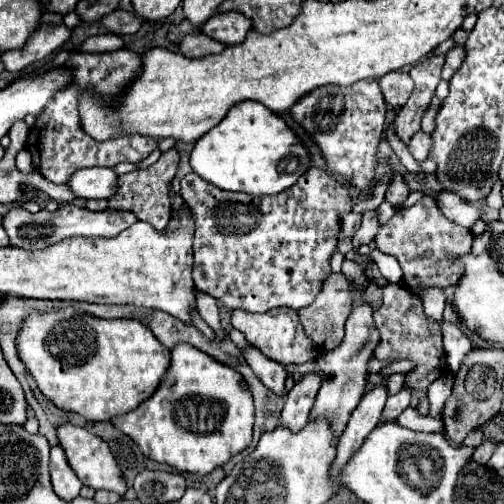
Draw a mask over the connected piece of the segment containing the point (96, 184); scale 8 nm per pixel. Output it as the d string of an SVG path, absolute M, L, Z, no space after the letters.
M106 167L78 169L70 175L66 187L80 199L108 199L116 191L116 173Z

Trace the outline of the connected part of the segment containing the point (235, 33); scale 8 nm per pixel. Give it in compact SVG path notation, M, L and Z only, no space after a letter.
M236 11L218 13L202 25L204 35L208 35L224 45L242 43L248 31L250 31L250 21L242 13L236 13Z

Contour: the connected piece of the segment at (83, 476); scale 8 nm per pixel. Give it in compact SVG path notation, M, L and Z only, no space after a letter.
M70 423L62 425L58 429L58 439L60 439L60 445L64 447L64 453L66 453L66 459L70 463L70 467L74 469L74 473L78 475L78 479L86 485L86 487L92 487L92 489L106 489L106 491L114 491L118 495L124 495L126 491L126 481L122 477L122 471L112 455L112 451L108 449L108 445L96 437L94 433L82 429L82 427L74 427Z

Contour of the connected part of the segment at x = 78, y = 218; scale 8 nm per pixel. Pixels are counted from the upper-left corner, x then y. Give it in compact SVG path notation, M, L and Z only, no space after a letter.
M64 203L56 211L42 209L38 213L30 213L22 207L14 207L4 215L2 227L8 233L10 245L16 245L16 247L22 247L22 249L44 249L48 245L54 245L56 241L62 241L62 239L74 237L74 235L114 237L114 235L122 233L124 229L128 229L137 221L138 219L134 213L128 213L128 211L110 211L110 209L106 209L106 211L88 211L84 207Z

